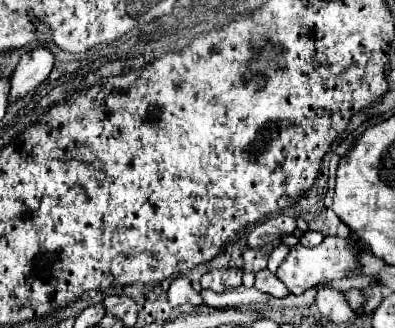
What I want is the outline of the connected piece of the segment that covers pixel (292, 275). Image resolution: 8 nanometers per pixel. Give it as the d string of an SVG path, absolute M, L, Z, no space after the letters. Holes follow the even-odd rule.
M325 236L325 240L315 246L315 248L305 248L301 244L293 246L287 254L287 258L281 262L277 268L277 278L287 286L291 294L303 294L311 286L331 280L331 278L347 278L347 276L357 276L361 274L361 264L359 264L359 248L351 238L341 238L341 236ZM357 268L357 272L353 272Z

